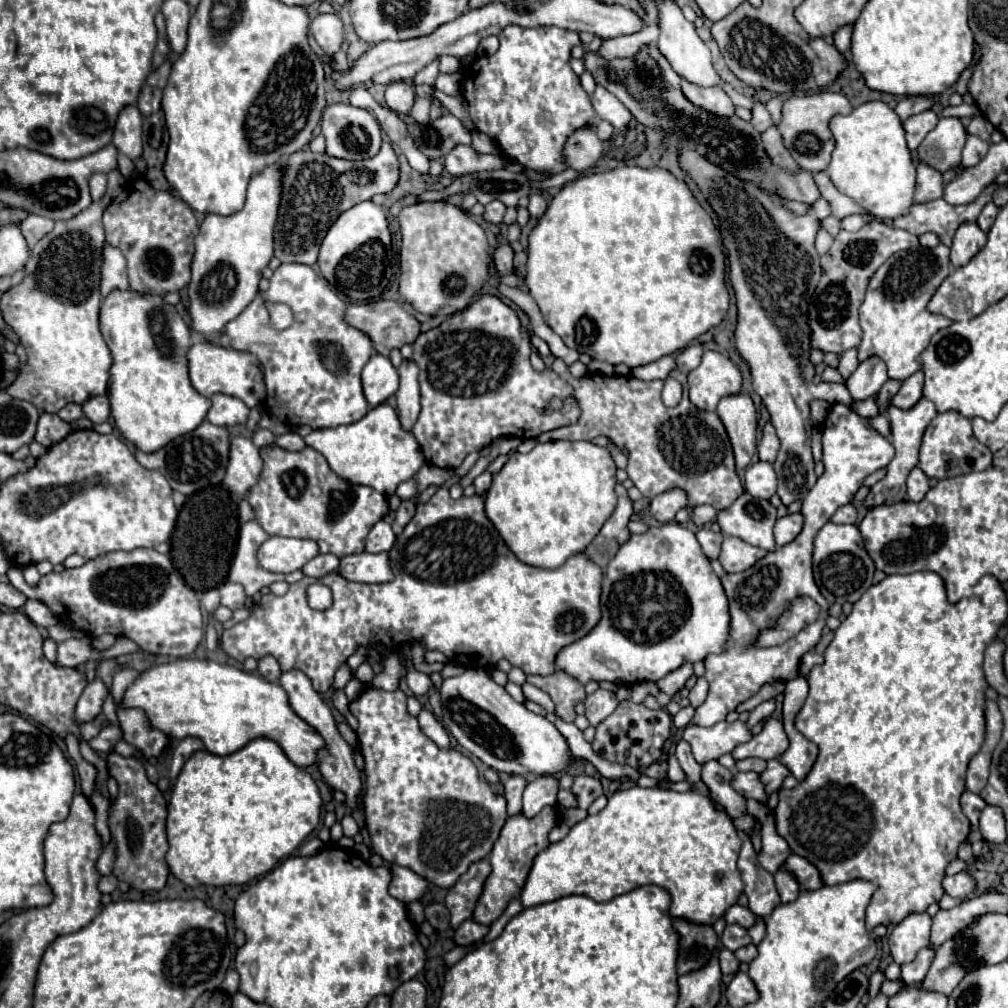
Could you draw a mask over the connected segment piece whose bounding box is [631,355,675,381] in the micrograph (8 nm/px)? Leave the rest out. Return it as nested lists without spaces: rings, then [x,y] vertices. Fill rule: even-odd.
[[[665,355],[665,357],[661,357],[661,359],[657,359],[657,361],[653,361],[653,363],[649,363],[649,365],[643,365],[643,367],[635,367],[633,371],[631,371],[631,375],[633,377],[637,377],[637,379],[641,379],[641,381],[653,381],[653,379],[667,379],[667,375],[669,375],[669,371],[675,367],[675,359],[671,357],[671,355]]]

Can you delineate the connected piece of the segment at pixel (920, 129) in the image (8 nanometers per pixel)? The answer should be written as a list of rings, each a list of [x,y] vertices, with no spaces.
[[[923,111],[919,115],[913,115],[909,117],[905,123],[903,123],[903,129],[905,129],[905,137],[907,137],[907,147],[911,151],[915,151],[919,147],[919,143],[925,139],[925,135],[937,125],[937,115],[933,111]]]

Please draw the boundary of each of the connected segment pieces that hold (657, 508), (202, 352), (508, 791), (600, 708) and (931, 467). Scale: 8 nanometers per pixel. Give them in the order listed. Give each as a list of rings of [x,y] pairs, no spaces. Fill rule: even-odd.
[[[671,489],[671,491],[661,493],[655,499],[651,499],[649,513],[659,523],[669,523],[669,521],[673,521],[675,513],[681,507],[687,507],[687,495],[683,491],[679,491],[679,489]]]
[[[197,343],[187,353],[189,359],[189,377],[191,385],[203,395],[211,397],[215,393],[231,395],[241,399],[247,407],[257,407],[265,399],[265,383],[263,383],[263,371],[261,363],[251,353],[241,353],[235,349],[219,347],[217,343]]]
[[[511,775],[504,782],[504,797],[507,799],[507,815],[513,817],[521,813],[521,795],[525,789],[525,777]]]
[[[597,689],[593,695],[585,699],[585,717],[593,727],[597,727],[603,719],[607,719],[617,709],[617,705],[619,701],[615,699],[615,693]]]
[[[947,411],[947,413],[939,413],[925,429],[917,467],[923,469],[923,473],[929,479],[941,481],[947,477],[961,477],[963,473],[983,471],[983,469],[991,467],[991,459],[993,459],[991,451],[973,437],[971,421],[961,417],[955,411]]]

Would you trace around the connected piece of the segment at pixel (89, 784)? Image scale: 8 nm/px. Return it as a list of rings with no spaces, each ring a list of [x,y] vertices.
[[[71,753],[71,755],[73,755],[73,761],[77,765],[77,773],[79,773],[79,781],[81,781],[81,791],[89,798],[95,786],[95,769],[89,763],[85,763],[79,753]]]

